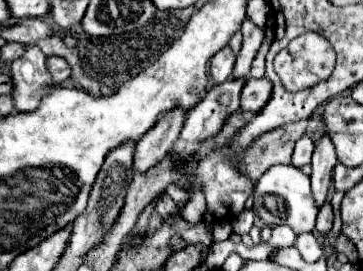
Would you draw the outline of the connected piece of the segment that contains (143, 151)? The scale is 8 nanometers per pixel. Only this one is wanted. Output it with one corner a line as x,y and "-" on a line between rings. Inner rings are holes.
179,106
167,110
165,114
161,114
161,118
157,118
153,128
135,146
133,166
137,172
149,170
173,148
173,142
181,134
183,122
185,122
185,110

